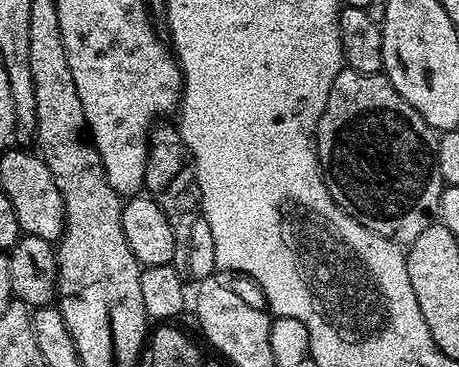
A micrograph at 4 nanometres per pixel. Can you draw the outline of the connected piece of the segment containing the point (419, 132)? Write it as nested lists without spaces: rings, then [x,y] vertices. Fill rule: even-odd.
[[[342,69],[331,85],[331,93],[327,97],[327,105],[317,122],[317,133],[315,136],[317,161],[321,165],[321,176],[327,185],[327,193],[331,193],[335,205],[339,205],[351,218],[359,221],[359,225],[379,233],[379,237],[387,237],[393,240],[394,243],[402,245],[413,243],[415,237],[419,237],[419,233],[423,233],[423,229],[427,229],[435,222],[435,216],[439,209],[439,197],[441,196],[443,184],[441,174],[437,168],[438,138],[438,132],[429,127],[427,121],[423,121],[423,117],[419,117],[419,113],[415,113],[415,109],[411,109],[411,105],[407,105],[407,101],[403,101],[403,97],[399,97],[399,93],[393,88],[391,81],[385,74],[378,73],[372,75],[371,73],[359,73],[358,71]]]

